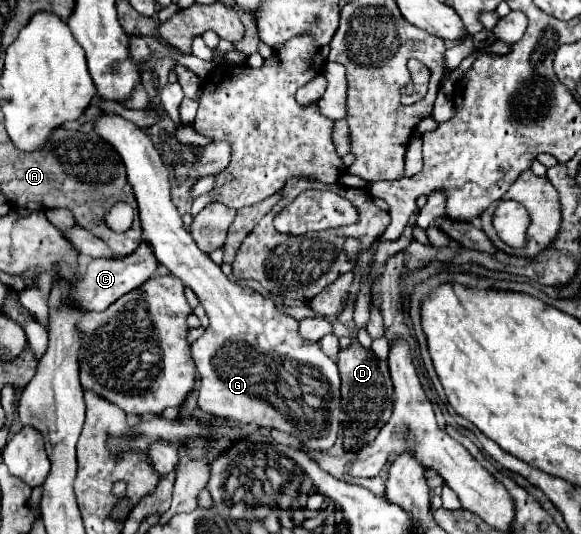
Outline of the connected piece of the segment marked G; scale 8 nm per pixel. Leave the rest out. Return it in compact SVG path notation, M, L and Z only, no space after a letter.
M100 113L94 121L94 133L108 141L114 149L118 149L118 155L122 157L126 167L128 183L132 185L138 201L142 229L146 231L144 237L146 241L150 241L158 261L198 295L200 305L208 313L210 327L192 345L192 359L202 377L202 387L198 391L198 407L216 415L234 417L242 423L254 423L290 433L312 451L332 447L340 425L340 375L336 363L320 351L318 343L306 341L298 335L296 319L280 313L270 299L262 297L254 289L234 283L222 273L220 265L216 265L206 253L198 249L196 241L184 229L182 217L170 201L170 173L168 167L162 163L160 153L156 151L146 129L140 129L136 123L126 121L120 115Z

